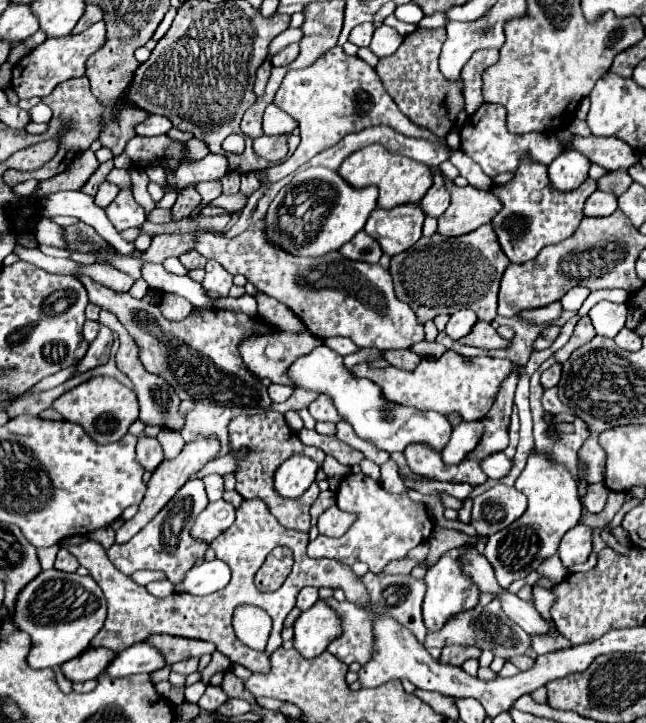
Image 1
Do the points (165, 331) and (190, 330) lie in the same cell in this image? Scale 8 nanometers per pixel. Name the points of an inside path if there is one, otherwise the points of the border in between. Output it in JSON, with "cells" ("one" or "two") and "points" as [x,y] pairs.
{"cells":"one","points":[[177,330]]}

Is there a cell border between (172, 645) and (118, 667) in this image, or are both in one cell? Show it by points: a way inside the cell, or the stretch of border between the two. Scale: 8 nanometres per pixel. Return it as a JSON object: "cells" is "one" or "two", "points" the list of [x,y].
{"cells":"two","points":[[146,641],[151,647],[154,647],[156,650],[159,650],[162,653],[165,665]]}

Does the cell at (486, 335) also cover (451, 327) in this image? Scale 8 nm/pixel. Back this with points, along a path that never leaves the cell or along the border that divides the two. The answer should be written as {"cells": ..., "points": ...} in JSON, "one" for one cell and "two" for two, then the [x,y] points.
{"cells":"two","points":[[458,341],[462,336],[466,336],[466,334],[470,333],[470,330],[474,327],[474,324],[478,320]]}

